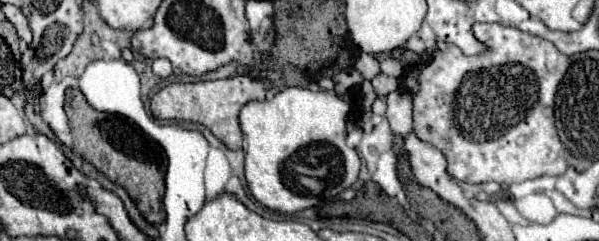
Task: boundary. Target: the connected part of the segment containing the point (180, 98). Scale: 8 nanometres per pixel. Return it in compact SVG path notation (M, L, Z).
M235 74L225 80L199 82L171 82L151 98L151 112L155 118L189 120L207 126L229 148L241 148L243 132L239 130L239 110L251 100L263 100L267 94L265 82L245 74Z

